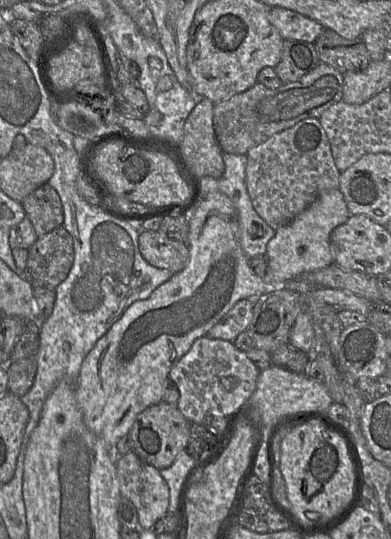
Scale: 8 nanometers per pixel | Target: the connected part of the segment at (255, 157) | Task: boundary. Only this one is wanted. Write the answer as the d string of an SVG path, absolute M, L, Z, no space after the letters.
M305 119L247 152L246 187L256 213L275 231L290 223L326 190L339 189L340 174L318 119Z

